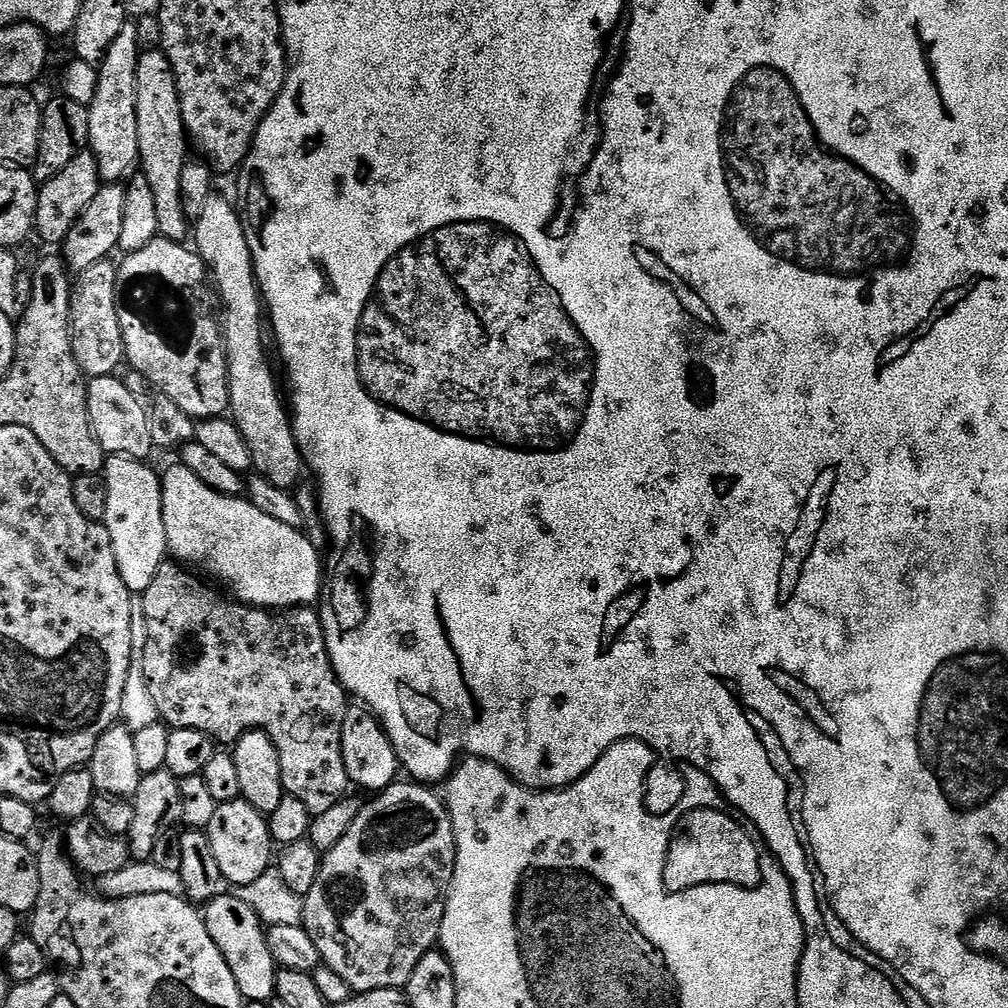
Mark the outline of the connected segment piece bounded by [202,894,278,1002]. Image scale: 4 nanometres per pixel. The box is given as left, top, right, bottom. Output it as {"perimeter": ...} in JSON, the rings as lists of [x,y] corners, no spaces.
{"perimeter":[[[221,894],[203,905],[204,925],[214,938],[214,946],[222,950],[222,958],[226,958],[226,966],[230,966],[230,974],[234,974],[234,982],[238,982],[238,990],[245,1001],[271,1001],[276,995],[276,973],[278,965],[270,954],[265,925],[261,924],[258,914],[230,894]]]}

